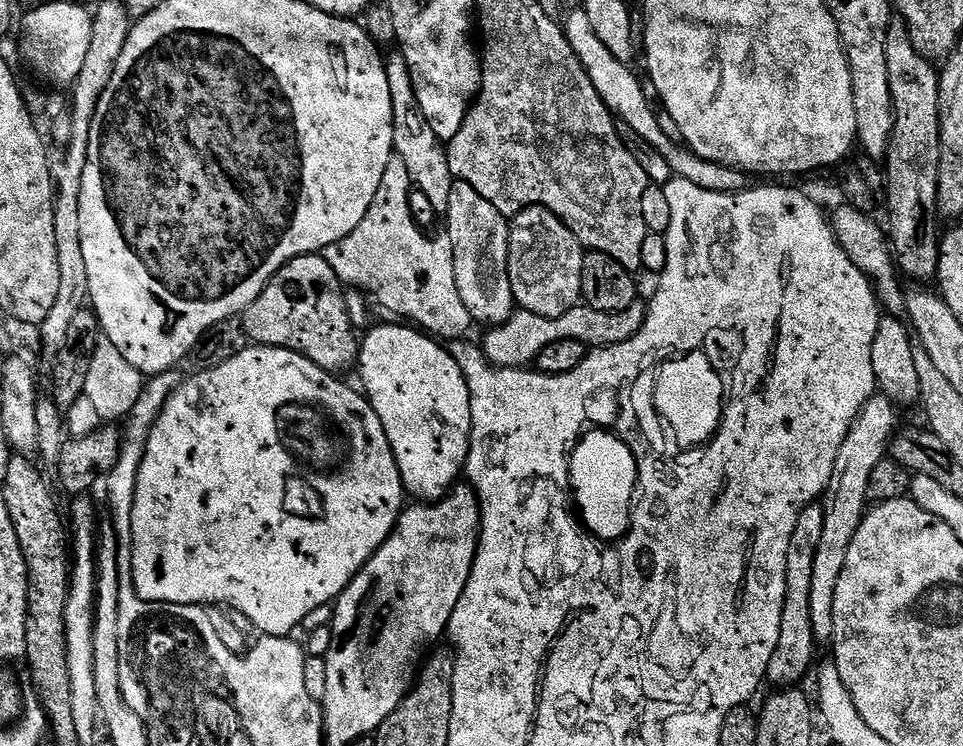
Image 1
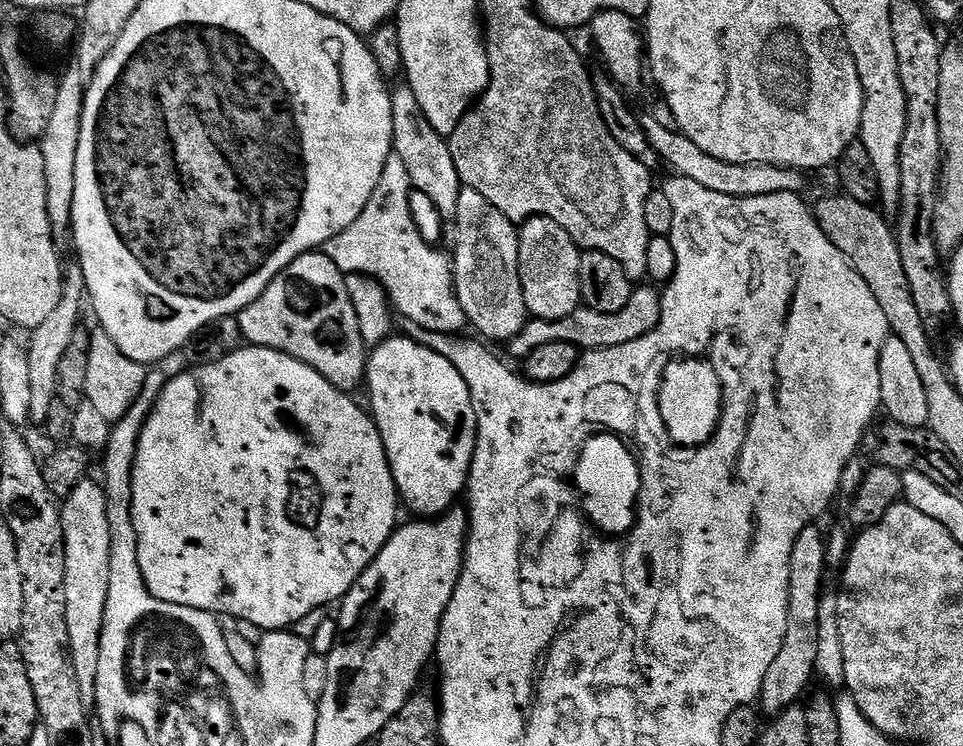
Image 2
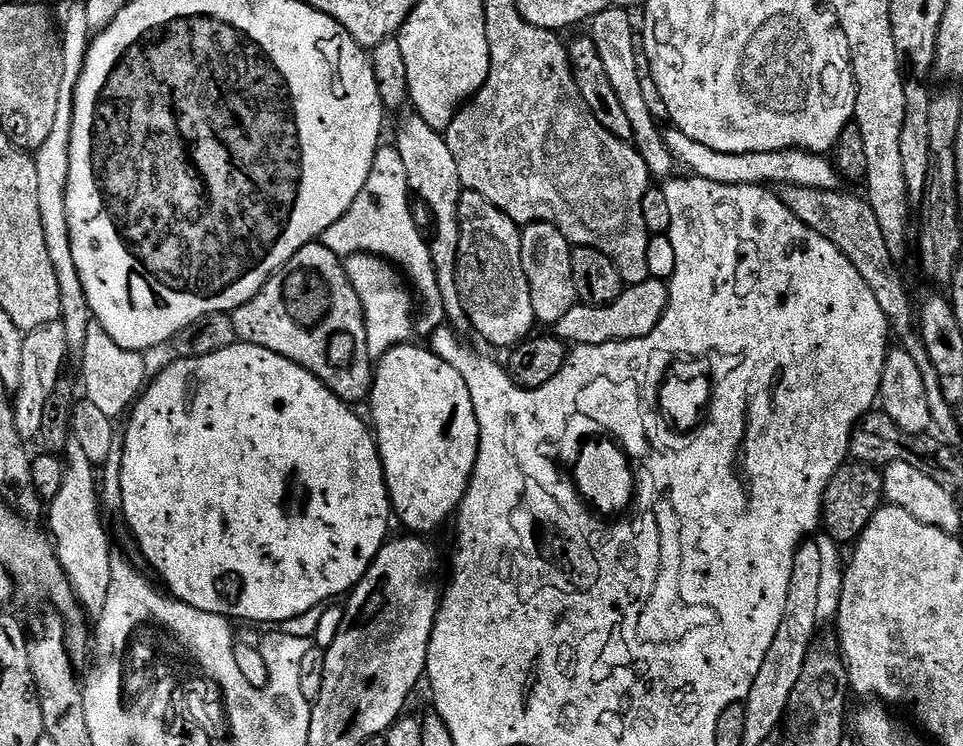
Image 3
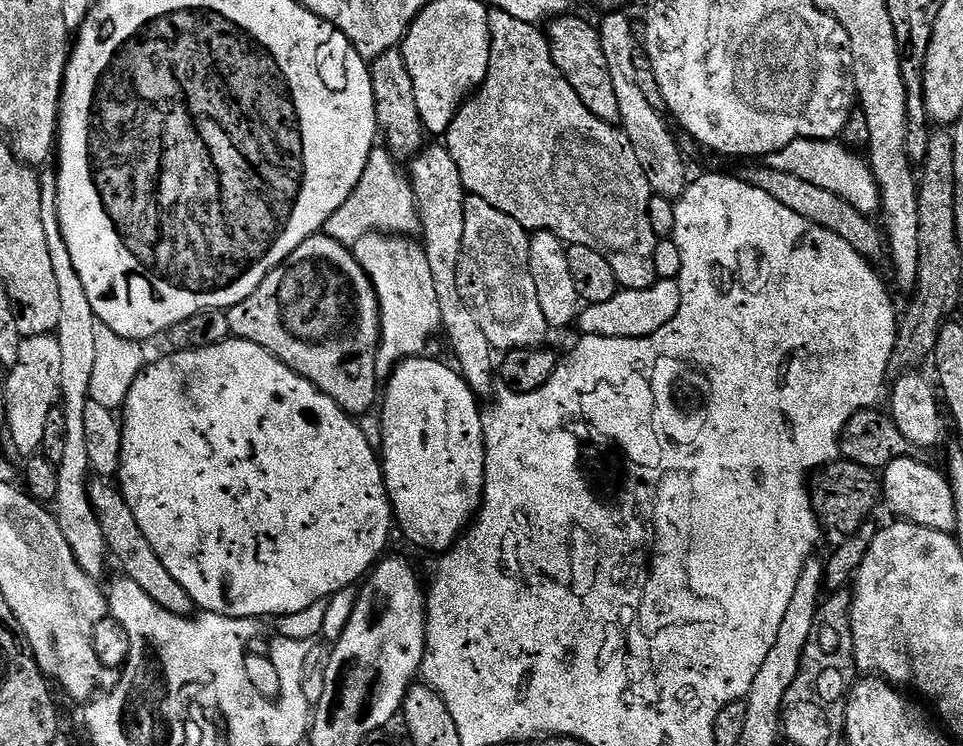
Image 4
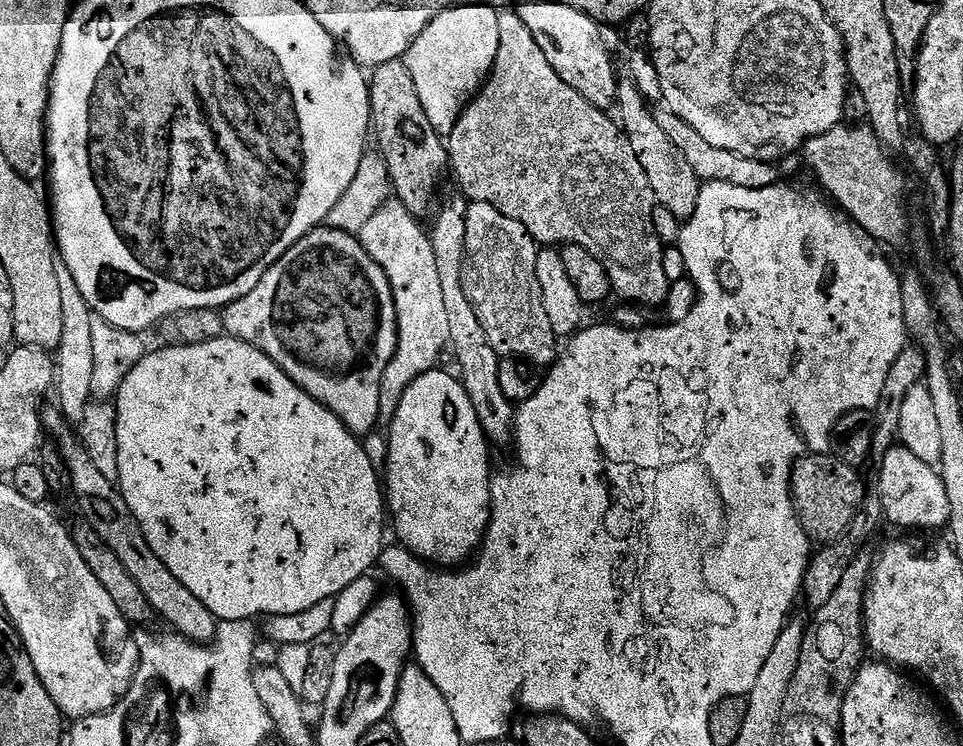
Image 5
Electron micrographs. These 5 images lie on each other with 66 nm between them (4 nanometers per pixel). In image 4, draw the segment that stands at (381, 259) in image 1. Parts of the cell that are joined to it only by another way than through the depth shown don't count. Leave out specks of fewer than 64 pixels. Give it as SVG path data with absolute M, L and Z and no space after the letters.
M377 146L373 148L370 158L366 162L366 170L362 170L362 178L358 178L358 186L330 214L330 218L322 229L323 235L334 238L340 244L355 246L362 240L369 239L373 234L400 234L404 223L408 220L408 228L414 234L420 232L420 218L413 214L414 208L410 203L410 184L400 173L401 165L387 147Z

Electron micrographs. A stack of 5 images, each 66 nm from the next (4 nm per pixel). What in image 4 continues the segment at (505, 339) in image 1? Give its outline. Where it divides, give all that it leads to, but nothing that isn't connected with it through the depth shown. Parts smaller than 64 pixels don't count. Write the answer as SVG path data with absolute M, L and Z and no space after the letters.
M657 279L656 283L646 290L630 290L629 288L617 290L614 298L610 298L610 302L587 305L579 313L578 328L581 328L579 331L585 336L646 338L662 330L662 326L666 326L666 322L670 322L670 318L678 314L678 306L682 306L680 281Z

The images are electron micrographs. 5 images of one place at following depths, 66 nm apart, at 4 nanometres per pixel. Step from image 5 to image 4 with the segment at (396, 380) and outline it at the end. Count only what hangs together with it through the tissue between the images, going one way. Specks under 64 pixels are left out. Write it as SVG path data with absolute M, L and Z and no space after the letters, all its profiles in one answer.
M369 238L355 245L354 251L361 261L377 260L380 264L368 264L366 271L372 283L376 285L376 295L380 298L380 347L376 350L376 375L387 378L404 360L421 355L420 352L432 340L435 332L441 331L440 311L438 310L438 294L434 290L434 282L430 278L430 266L422 263L422 248L419 243L411 244L404 238Z

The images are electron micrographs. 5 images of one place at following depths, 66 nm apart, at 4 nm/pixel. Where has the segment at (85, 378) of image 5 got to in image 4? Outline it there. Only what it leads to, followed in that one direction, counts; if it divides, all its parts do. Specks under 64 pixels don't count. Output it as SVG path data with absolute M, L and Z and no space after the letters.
M46 168L39 173L40 193L42 194L42 226L45 227L46 242L50 251L50 263L53 264L53 273L57 278L58 298L61 299L61 317L58 318L58 326L55 330L56 341L62 349L62 382L60 383L60 400L66 418L66 450L63 451L63 459L56 473L58 474L58 494L54 501L54 515L66 542L70 544L70 550L87 576L99 578L104 572L104 560L109 559L108 547L102 538L102 528L98 518L92 510L92 503L88 498L88 485L90 480L90 461L86 450L86 422L84 421L84 411L88 405L90 394L90 378L94 374L95 357L95 333L94 326L97 318L90 306L90 300L86 295L85 287L78 276L71 261L70 252L66 247L66 242L62 236L61 220L58 218L57 208L57 171Z

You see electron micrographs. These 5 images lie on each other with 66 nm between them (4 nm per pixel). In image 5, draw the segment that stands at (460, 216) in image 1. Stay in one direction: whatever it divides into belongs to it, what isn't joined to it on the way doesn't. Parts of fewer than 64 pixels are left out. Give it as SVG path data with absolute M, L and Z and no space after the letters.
M469 203L466 214L466 250L464 251L464 273L462 286L466 290L466 298L470 306L474 306L474 314L478 314L478 322L482 322L482 330L486 330L486 338L490 346L502 358L515 358L533 366L551 366L556 363L558 355L558 337L550 326L550 318L546 318L546 306L542 302L542 286L538 286L536 270L536 253L538 245L532 235L522 226L522 222L514 222L514 218L506 218L494 206L489 204Z

